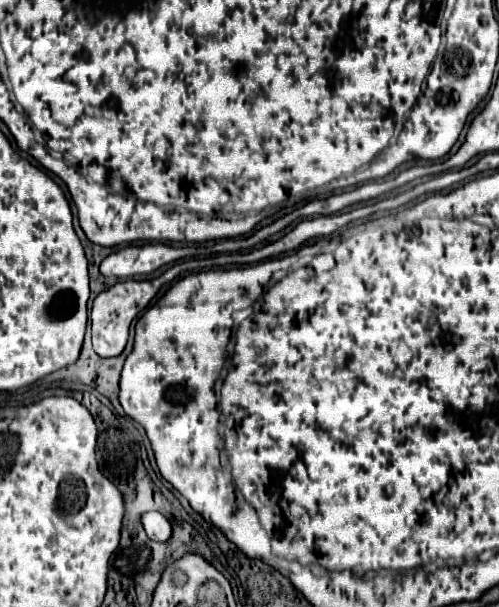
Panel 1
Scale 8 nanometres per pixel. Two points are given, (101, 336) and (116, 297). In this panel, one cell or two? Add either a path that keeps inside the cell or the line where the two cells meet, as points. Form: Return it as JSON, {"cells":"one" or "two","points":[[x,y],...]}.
{"cells":"one","points":[[105,316]]}

